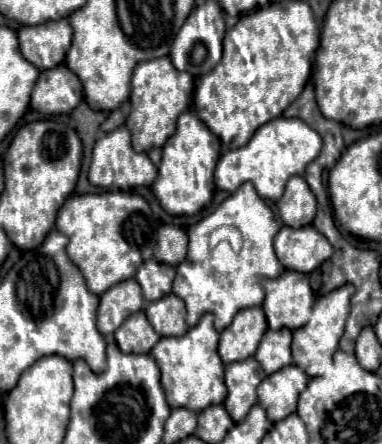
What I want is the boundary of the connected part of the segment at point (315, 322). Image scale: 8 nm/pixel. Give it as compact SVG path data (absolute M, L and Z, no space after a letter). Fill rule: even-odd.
M342 284L340 288L336 288L324 296L318 296L312 306L312 316L310 316L308 324L294 330L292 360L294 360L294 364L300 364L300 368L304 368L304 372L308 372L310 378L326 376L332 370L332 356L338 350L338 342L344 334L350 298L354 296L354 292L356 292L354 284Z

